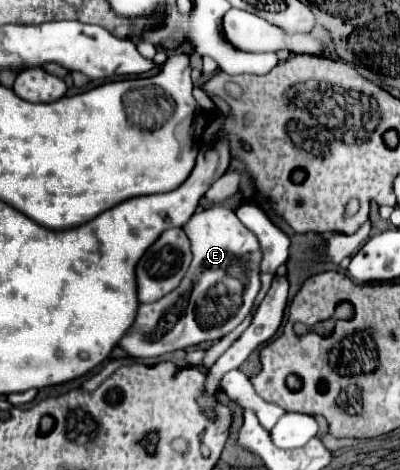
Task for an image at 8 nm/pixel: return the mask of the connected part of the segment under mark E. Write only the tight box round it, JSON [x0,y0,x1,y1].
[119,205,259,357]

